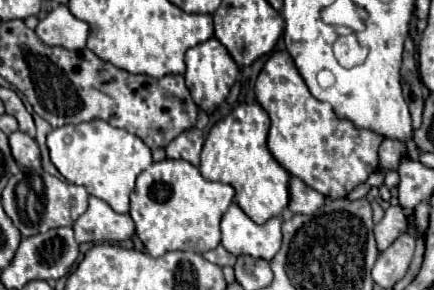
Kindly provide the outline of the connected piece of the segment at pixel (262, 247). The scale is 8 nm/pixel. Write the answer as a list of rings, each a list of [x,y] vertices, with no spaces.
[[[237,203],[221,219],[221,245],[233,255],[251,255],[271,261],[281,247],[281,219],[273,217],[259,225]]]

